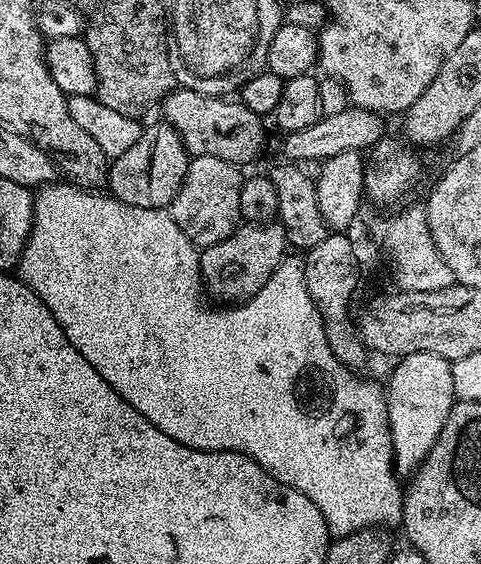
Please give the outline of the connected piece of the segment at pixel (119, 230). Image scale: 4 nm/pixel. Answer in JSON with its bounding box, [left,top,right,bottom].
[18,180,402,536]

